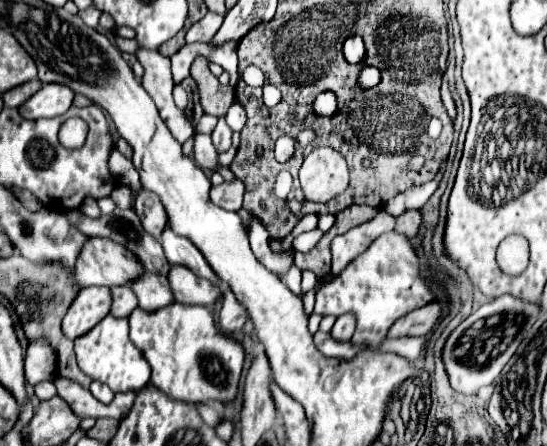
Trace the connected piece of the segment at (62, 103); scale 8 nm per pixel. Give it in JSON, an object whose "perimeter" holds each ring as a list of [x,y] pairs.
{"perimeter":[[[44,85],[22,109],[22,117],[26,119],[40,119],[40,117],[58,117],[64,115],[74,101],[74,91],[70,91],[66,85]]]}

